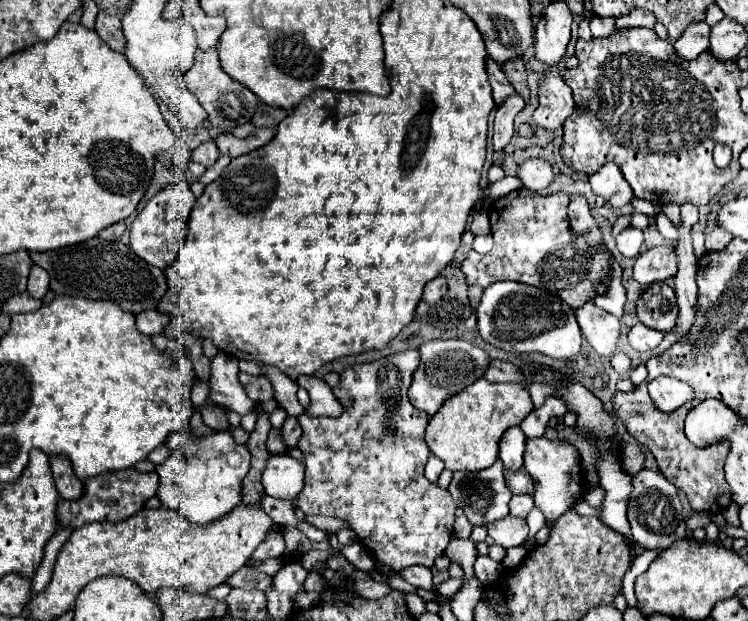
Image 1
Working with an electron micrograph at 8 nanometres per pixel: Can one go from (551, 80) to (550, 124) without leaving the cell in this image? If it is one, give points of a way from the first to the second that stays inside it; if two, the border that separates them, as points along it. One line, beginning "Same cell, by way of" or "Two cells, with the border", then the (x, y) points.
Same cell, by way of (560, 100)

